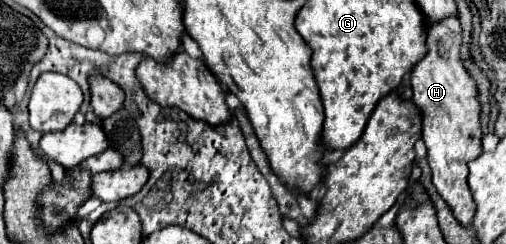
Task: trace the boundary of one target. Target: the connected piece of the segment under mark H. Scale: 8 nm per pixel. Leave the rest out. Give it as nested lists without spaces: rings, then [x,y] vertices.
[[[444,21],[444,25],[428,25],[428,55],[412,69],[410,85],[414,91],[412,101],[424,115],[422,139],[428,149],[428,163],[432,169],[432,183],[440,197],[448,203],[452,215],[462,227],[470,227],[476,203],[472,199],[466,175],[466,163],[482,153],[482,127],[480,127],[480,101],[478,85],[466,71],[460,59],[462,27],[460,21]]]

